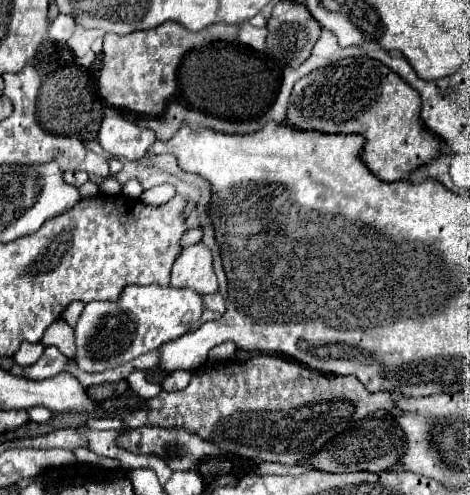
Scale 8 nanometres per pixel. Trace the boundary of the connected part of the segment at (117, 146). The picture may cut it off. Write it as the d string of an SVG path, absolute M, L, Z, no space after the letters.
M114 115L102 121L98 141L112 157L122 161L140 161L146 157L148 147L156 141L156 137L150 129L122 119L122 115Z

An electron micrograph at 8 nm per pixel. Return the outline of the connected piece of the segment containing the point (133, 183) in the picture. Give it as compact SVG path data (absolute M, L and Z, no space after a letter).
M130 179L130 181L126 181L126 185L122 187L122 193L126 195L126 197L140 197L142 193L144 193L144 189L142 189L142 185L140 185L140 181L136 181L136 179Z

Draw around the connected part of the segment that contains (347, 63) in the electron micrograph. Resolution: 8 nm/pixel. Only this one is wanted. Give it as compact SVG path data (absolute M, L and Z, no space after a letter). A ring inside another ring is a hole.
M348 57L334 65L322 67L300 79L290 95L286 125L304 131L320 131L320 133L358 133L364 135L366 143L362 147L360 159L368 169L382 181L402 181L412 171L422 165L432 163L440 155L440 139L426 131L420 121L420 95L414 91L404 79L400 79L392 69L382 65L380 61L368 57Z

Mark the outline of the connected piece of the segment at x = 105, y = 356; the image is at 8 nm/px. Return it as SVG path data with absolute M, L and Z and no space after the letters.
M162 285L126 287L124 293L120 295L120 301L92 301L84 307L84 313L74 329L76 347L78 347L76 363L84 371L104 371L104 369L118 367L138 355L158 349L162 343L166 343L170 339L176 339L176 337L188 333L188 329L200 321L202 313L204 313L202 293L198 293L194 289L176 289L176 287L162 287Z

